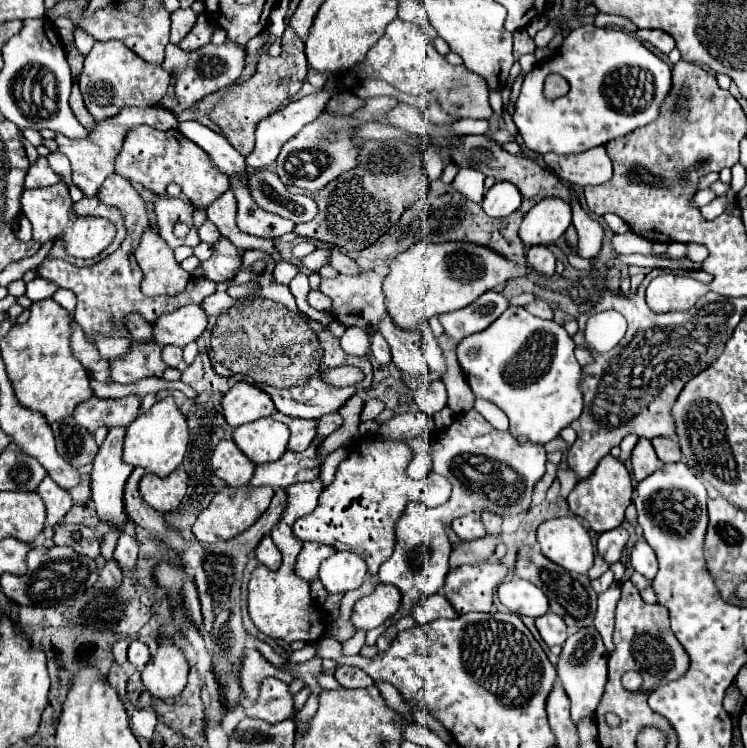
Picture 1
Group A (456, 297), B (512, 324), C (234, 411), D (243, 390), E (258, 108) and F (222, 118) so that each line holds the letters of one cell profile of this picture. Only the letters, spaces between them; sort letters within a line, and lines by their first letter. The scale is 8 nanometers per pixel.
A
B
C D
E F

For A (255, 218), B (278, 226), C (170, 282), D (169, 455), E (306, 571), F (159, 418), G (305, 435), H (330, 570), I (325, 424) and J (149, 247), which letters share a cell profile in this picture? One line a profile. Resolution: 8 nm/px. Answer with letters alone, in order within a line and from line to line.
A B
C J
D F
E
G
H
I

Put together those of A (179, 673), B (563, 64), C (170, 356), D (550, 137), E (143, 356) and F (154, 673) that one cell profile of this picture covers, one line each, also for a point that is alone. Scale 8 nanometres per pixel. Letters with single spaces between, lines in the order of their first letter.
A F
B D
C
E

